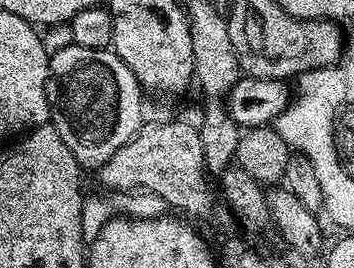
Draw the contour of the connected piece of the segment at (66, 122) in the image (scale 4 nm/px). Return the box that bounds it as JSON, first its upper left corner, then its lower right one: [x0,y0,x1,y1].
[49,45,144,172]

